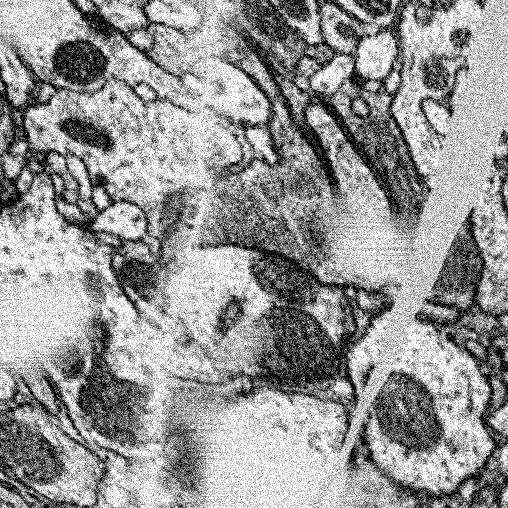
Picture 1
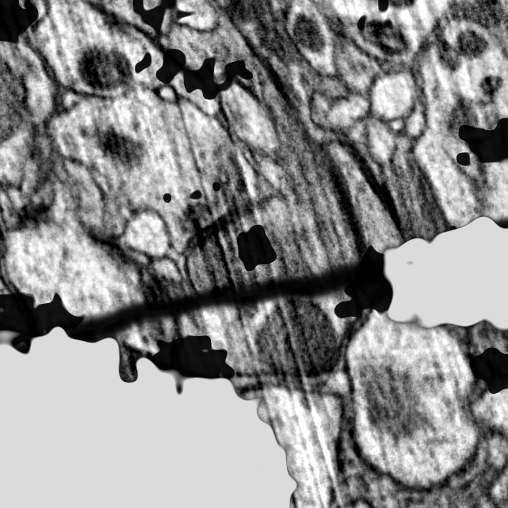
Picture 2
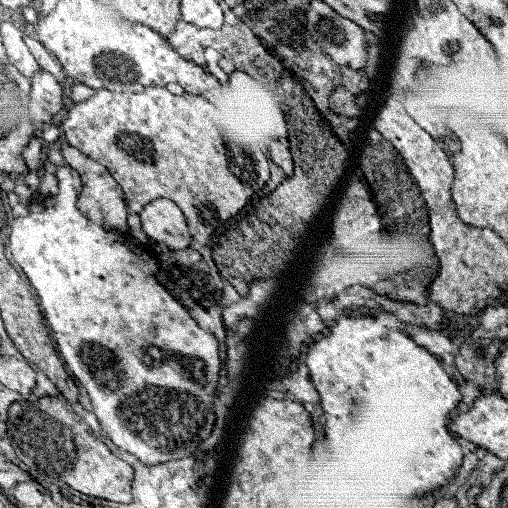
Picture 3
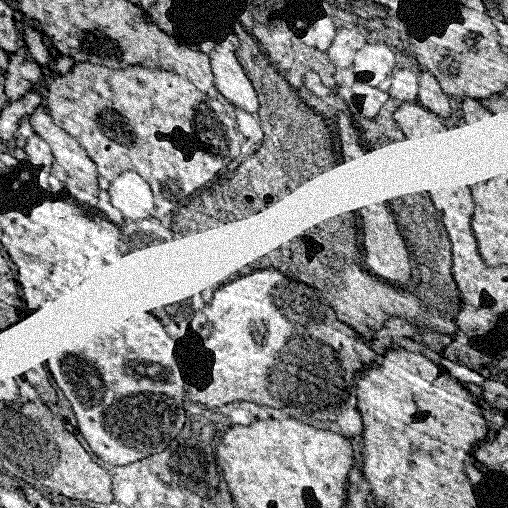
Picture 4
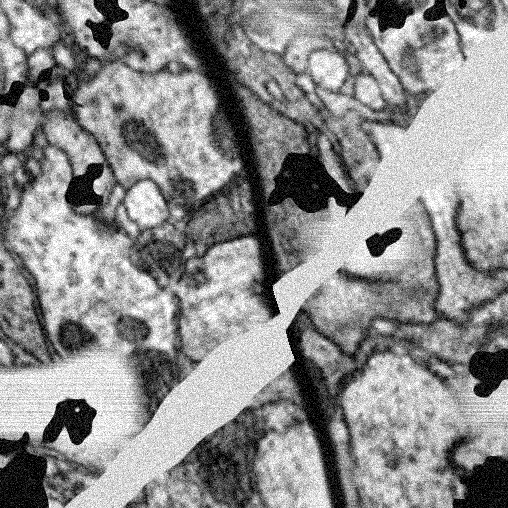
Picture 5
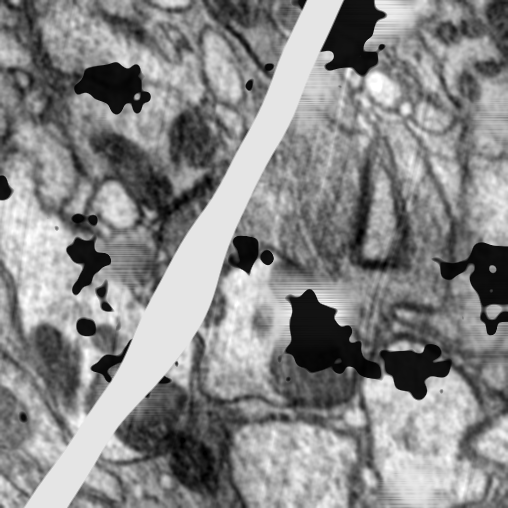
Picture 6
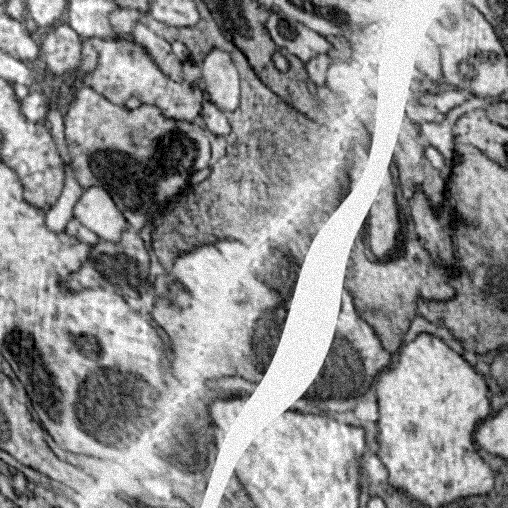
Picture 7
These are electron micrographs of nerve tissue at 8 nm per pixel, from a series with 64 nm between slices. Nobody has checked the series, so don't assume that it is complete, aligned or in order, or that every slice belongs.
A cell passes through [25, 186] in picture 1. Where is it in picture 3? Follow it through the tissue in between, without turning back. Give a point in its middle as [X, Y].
[50, 184]

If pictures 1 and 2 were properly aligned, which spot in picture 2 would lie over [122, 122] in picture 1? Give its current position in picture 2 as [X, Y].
[144, 127]

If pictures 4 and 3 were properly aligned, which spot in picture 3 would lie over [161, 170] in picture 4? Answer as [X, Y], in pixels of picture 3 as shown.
[191, 195]

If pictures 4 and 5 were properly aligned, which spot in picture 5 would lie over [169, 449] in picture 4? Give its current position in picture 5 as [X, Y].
[203, 459]

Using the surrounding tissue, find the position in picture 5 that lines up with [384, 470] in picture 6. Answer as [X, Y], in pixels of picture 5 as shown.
[362, 485]

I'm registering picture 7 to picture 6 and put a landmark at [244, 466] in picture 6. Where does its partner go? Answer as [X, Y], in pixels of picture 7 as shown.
[249, 456]

